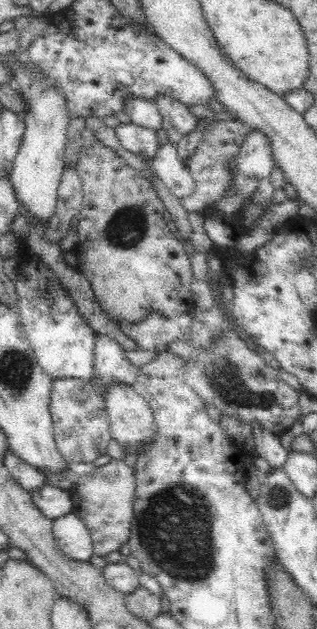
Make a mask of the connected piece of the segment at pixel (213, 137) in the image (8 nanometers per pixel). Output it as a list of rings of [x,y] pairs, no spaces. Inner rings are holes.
[[[229,119],[228,121],[210,120],[208,129],[204,132],[201,142],[198,144],[194,155],[190,158],[189,170],[195,182],[195,192],[181,200],[181,205],[190,213],[204,212],[208,207],[215,206],[215,202],[225,195],[230,188],[230,170],[228,169],[229,158],[234,158],[239,152],[243,141],[246,140],[250,128],[240,120]]]

